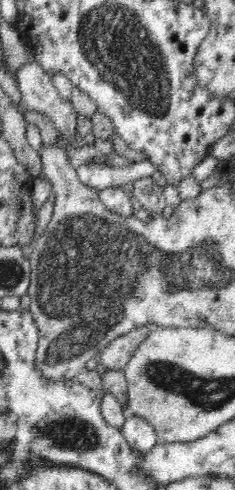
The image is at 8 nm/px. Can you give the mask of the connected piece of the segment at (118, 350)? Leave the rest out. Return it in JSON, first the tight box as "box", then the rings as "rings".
{"box":[96,324,157,370],"rings":[[[147,324],[131,330],[128,334],[118,336],[99,352],[96,357],[98,364],[105,366],[106,370],[122,370],[138,344],[141,344],[146,335],[157,327],[155,324]]]}

